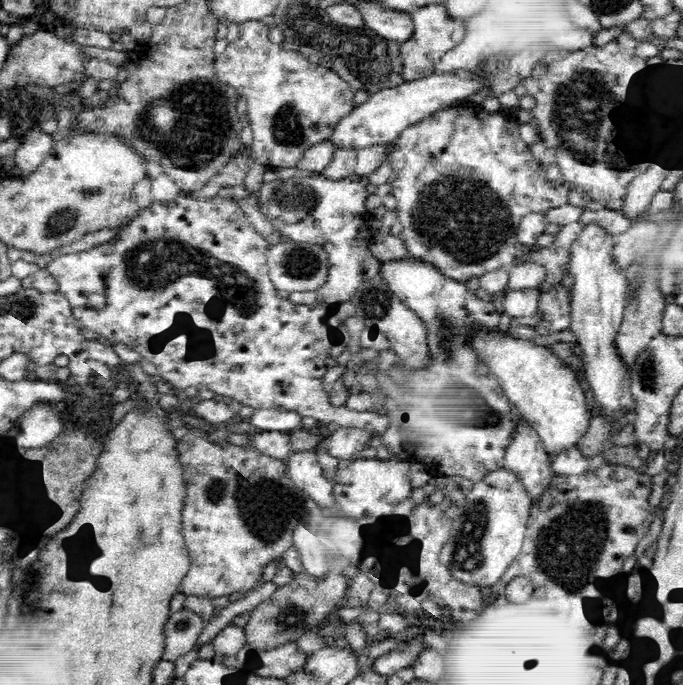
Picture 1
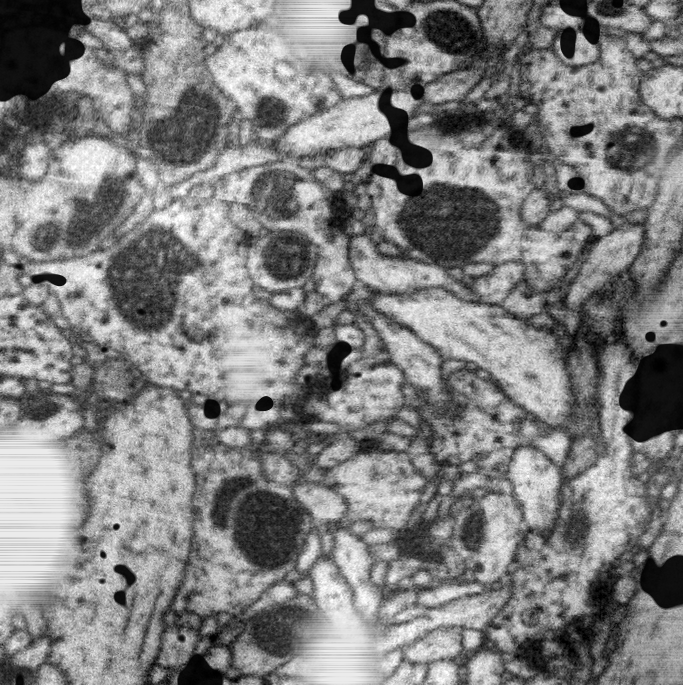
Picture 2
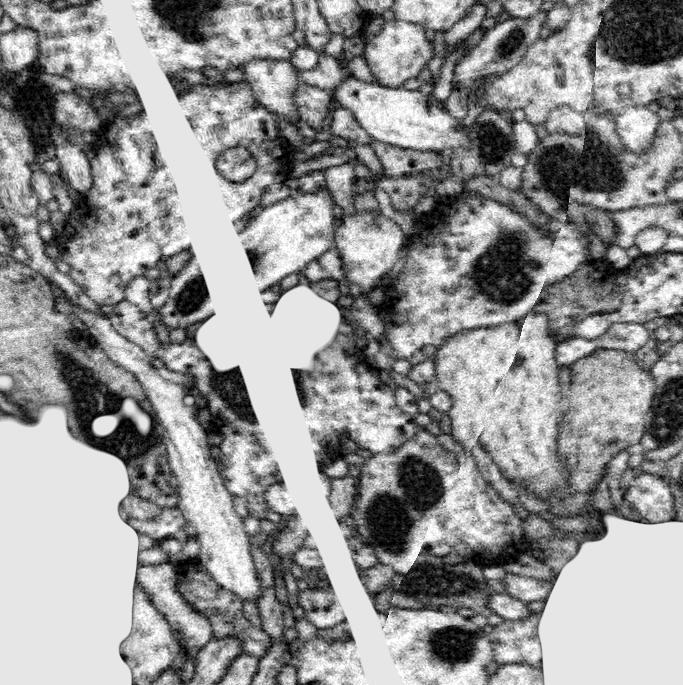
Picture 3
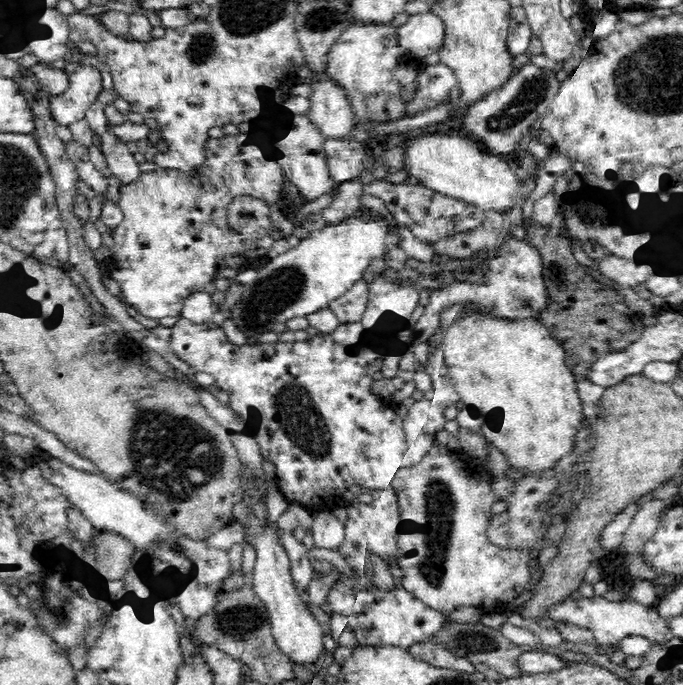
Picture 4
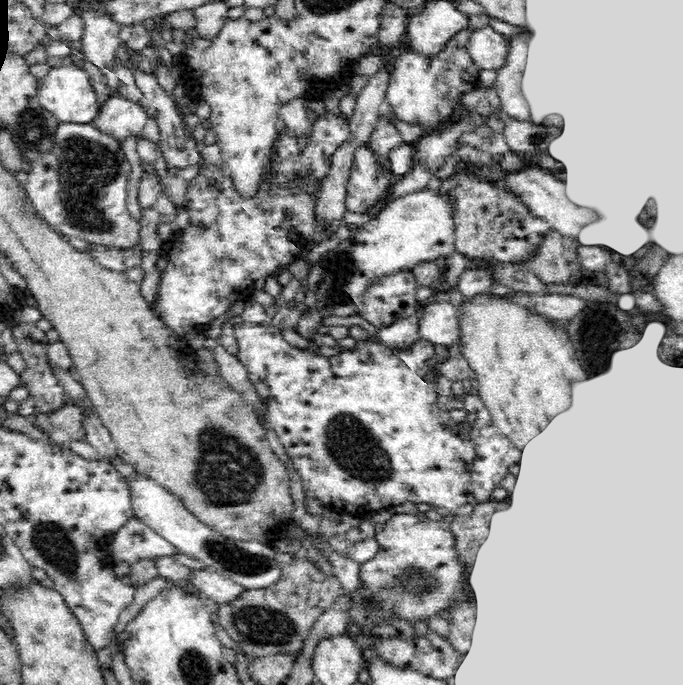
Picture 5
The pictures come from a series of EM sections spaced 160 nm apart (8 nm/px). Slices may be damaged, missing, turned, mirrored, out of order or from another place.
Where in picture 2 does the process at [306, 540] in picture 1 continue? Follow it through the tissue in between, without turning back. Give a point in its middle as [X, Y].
[332, 597]

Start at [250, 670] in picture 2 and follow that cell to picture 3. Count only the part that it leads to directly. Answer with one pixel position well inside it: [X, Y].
[444, 586]

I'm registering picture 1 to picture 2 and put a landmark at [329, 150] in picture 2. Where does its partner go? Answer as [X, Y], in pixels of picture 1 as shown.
[339, 154]

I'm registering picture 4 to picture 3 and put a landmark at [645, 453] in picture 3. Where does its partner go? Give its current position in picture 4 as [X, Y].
[672, 499]

